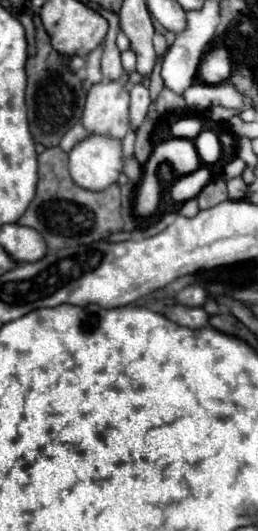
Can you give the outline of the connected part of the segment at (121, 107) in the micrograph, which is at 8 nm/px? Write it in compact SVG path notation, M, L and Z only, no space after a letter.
M102 81L88 91L82 125L94 135L122 139L130 127L128 87L120 81Z

